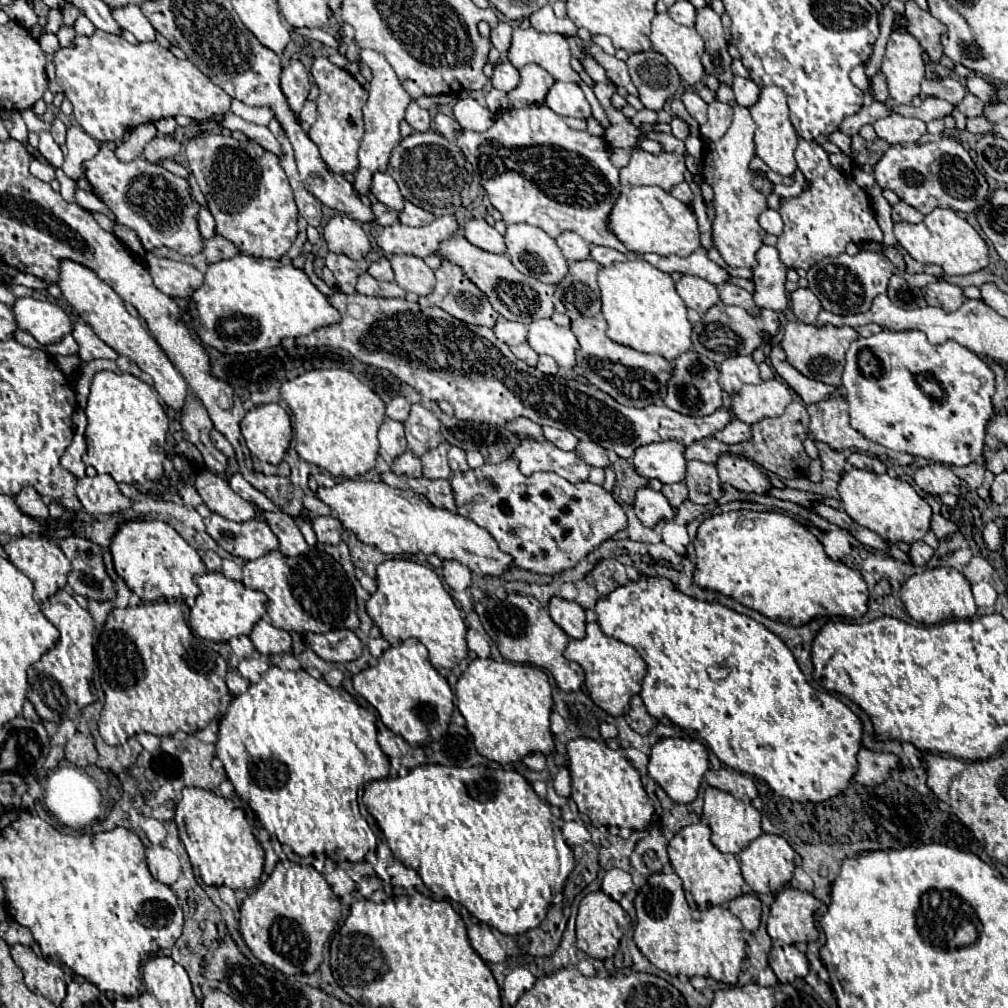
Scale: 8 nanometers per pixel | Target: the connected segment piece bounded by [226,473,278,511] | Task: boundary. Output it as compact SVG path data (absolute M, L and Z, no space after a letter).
M234 473L232 477L228 477L226 483L230 485L230 489L232 489L234 493L238 493L238 495L244 497L246 501L254 503L256 507L260 507L260 509L268 509L268 511L278 511L276 505L274 505L266 495L262 495L260 491L256 491L256 489L254 489L254 487L252 487L240 473Z

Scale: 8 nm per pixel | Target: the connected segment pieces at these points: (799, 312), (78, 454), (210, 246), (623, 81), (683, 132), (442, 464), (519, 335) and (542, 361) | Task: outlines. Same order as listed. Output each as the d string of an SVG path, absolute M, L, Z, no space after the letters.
M796 289L790 293L790 307L798 321L816 323L820 313L820 301L810 289Z
M76 435L74 439L72 439L72 443L68 445L68 449L64 451L64 455L62 455L62 459L60 459L60 463L62 463L62 467L64 469L68 469L74 477L84 477L86 475L86 465L82 463L82 455L84 455L84 451L86 451L86 439L84 439L84 435Z
M214 235L212 239L206 239L206 241L204 241L202 253L204 253L204 257L206 257L208 263L218 263L218 261L222 261L222 259L230 259L230 257L238 255L240 251L238 251L230 241L226 241L224 237Z
M592 43L592 45L588 47L588 51L590 51L592 57L606 69L608 77L610 77L618 87L624 87L628 93L636 93L636 87L634 87L634 83L632 83L632 79L630 79L630 75L628 75L628 67L626 67L624 61L616 59L614 55L604 53L602 47L598 47L596 43Z
M674 117L672 121L670 121L670 127L672 127L672 135L676 137L676 139L686 139L688 137L688 125L682 121L682 119L678 119L678 117Z
M444 441L436 449L430 449L430 453L422 455L422 477L426 479L448 479L450 477L450 465L446 459L450 445Z
M498 317L496 325L492 329L494 329L496 337L500 341L504 341L506 345L518 345L518 343L526 341L526 325L524 323L516 323L516 321Z
M540 355L540 357L538 357L538 363L536 363L536 369L542 371L542 373L550 373L550 375L554 375L554 373L558 371L558 365L556 365L556 361L554 361L552 357L548 357L548 355Z

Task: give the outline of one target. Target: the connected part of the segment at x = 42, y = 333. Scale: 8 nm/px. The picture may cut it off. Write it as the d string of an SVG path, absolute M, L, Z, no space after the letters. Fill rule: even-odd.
M20 297L12 305L18 329L28 331L40 345L58 341L64 333L72 331L70 317L54 303L36 301L32 297Z

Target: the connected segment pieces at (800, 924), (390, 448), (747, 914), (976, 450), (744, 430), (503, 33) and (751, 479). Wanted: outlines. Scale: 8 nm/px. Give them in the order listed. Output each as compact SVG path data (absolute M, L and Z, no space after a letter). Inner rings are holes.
M784 889L776 895L768 917L768 935L780 943L816 941L818 929L814 925L814 911L820 901L810 893L798 889Z
M386 417L378 429L378 441L380 441L380 447L390 457L398 457L398 453L404 453L406 451L406 439L404 439L402 423Z
M740 895L728 903L732 915L736 915L746 931L756 931L760 925L760 899L756 895Z
M884 329L872 337L858 337L850 343L842 371L842 387L846 391L846 401L850 407L850 425L866 439L884 445L886 449L924 457L934 463L950 463L960 467L982 461L986 423L994 413L994 407L990 403L994 395L994 373L990 371L986 361L982 361L970 349L954 341L934 345L922 331ZM864 353L870 353L872 359L878 359L880 367L874 369L872 361L868 363L868 367L862 367L860 355ZM924 373L930 373L932 379L940 385L940 397L932 397L922 391L920 381Z
M730 421L724 429L720 429L718 433L714 433L714 437L726 445L734 445L734 443L742 443L742 441L748 441L752 437L752 431L750 431L750 425L742 423L742 421Z
M500 21L500 23L492 29L490 41L492 41L492 45L494 45L498 51L508 51L510 41L512 41L512 25L506 23L506 21Z
M724 453L718 457L716 467L718 467L720 481L730 483L738 491L764 495L770 487L768 477L760 469L756 469L756 465L752 461L748 461L746 457Z

